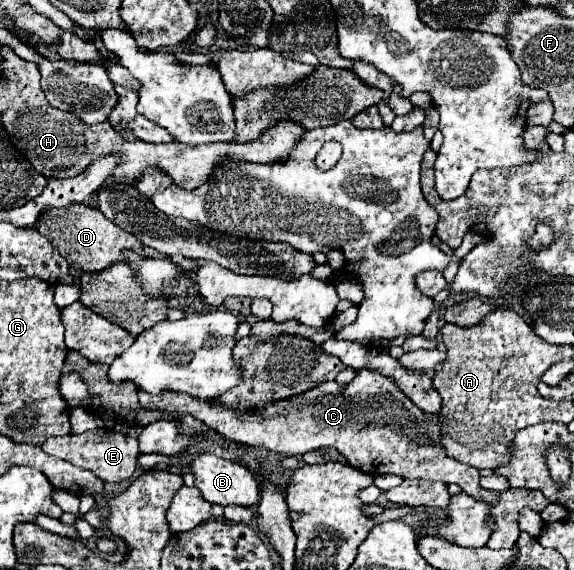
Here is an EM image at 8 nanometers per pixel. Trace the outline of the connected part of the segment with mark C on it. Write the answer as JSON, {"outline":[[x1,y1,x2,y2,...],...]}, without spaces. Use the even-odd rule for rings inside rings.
{"outline":[[359,369,355,379,347,385,339,385,333,383,335,387,327,387,327,383,317,385,311,391,305,391,301,395,289,397,289,399,279,399,279,401,271,401,267,403,263,409,233,409,227,405,217,405,211,403,211,399,197,399,193,395,187,393,175,393,175,391,163,391,159,395,149,395,147,391,139,391,139,403,141,407,153,407,153,409,161,409,161,411,177,411,177,413,189,413,195,419,203,421,205,425,209,425,211,429,215,429,219,435,237,441,237,443,247,443,253,447,261,447,261,449,269,449,275,453,283,453,283,455,305,455,309,451,317,451,317,449,327,449,333,447,337,449,341,455,347,457,351,467,357,467,369,475,377,475,377,473,395,473,395,475,403,475,405,479,427,479,427,481,441,481,441,483,457,483,467,495,471,495,477,501,483,501,489,505,489,521,493,521,495,529,487,541,487,547,491,549,513,549,519,537,519,511,523,507,529,507,533,511,543,511,551,501,547,497,543,497,541,491,529,491,529,489,507,489,507,491,489,491,483,489,479,485,479,471,471,465,465,465,453,457,449,457,445,453,445,447,441,445,441,421,439,415,435,413,425,413,417,407,413,407,413,401,409,401,409,397,405,397,405,393,401,393,401,389,397,387,397,383,391,377,381,375,379,371,371,371,371,369]]}

